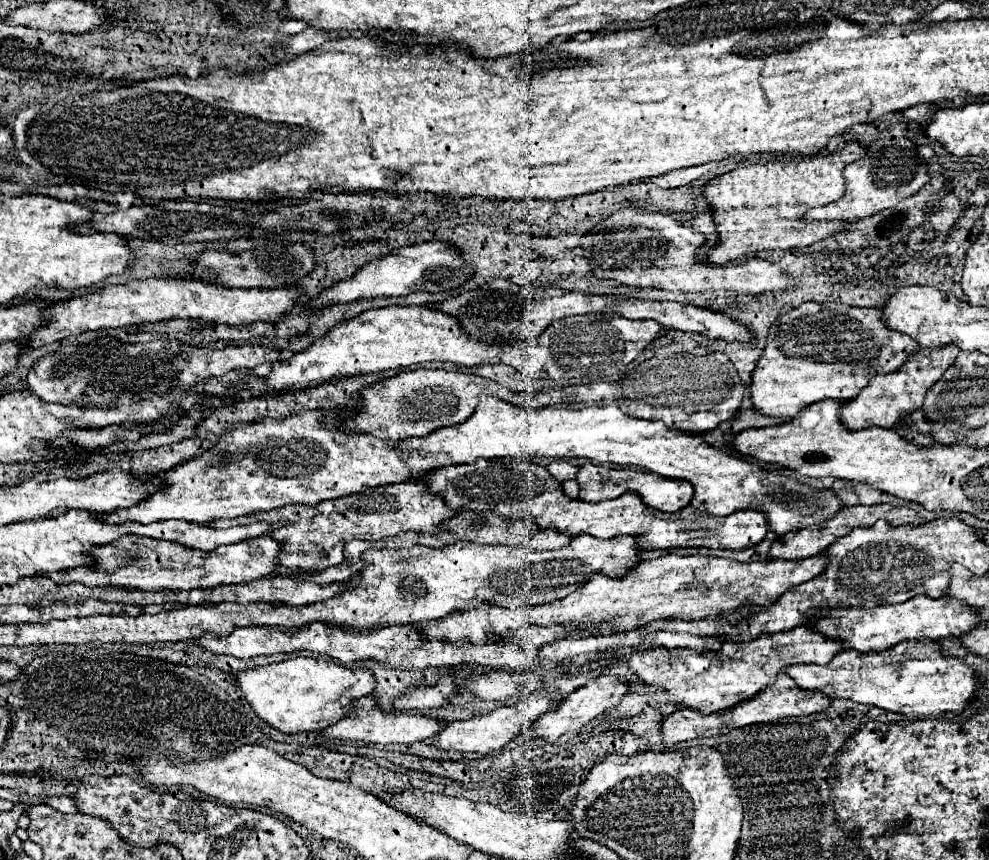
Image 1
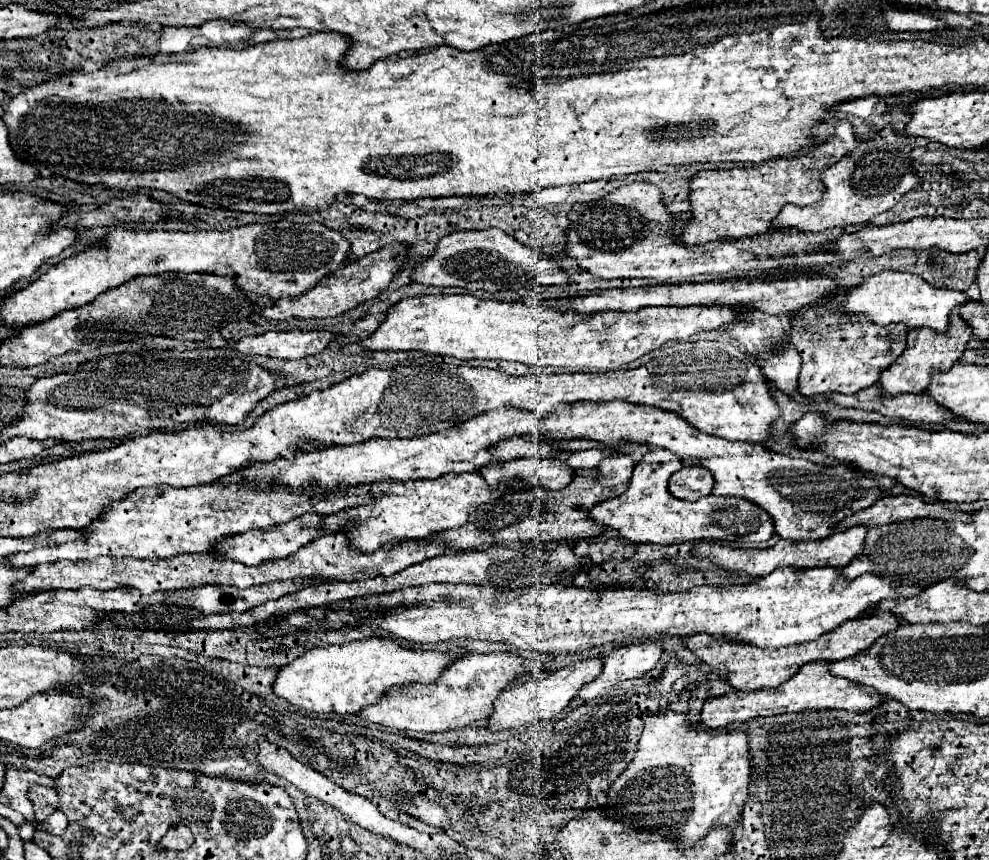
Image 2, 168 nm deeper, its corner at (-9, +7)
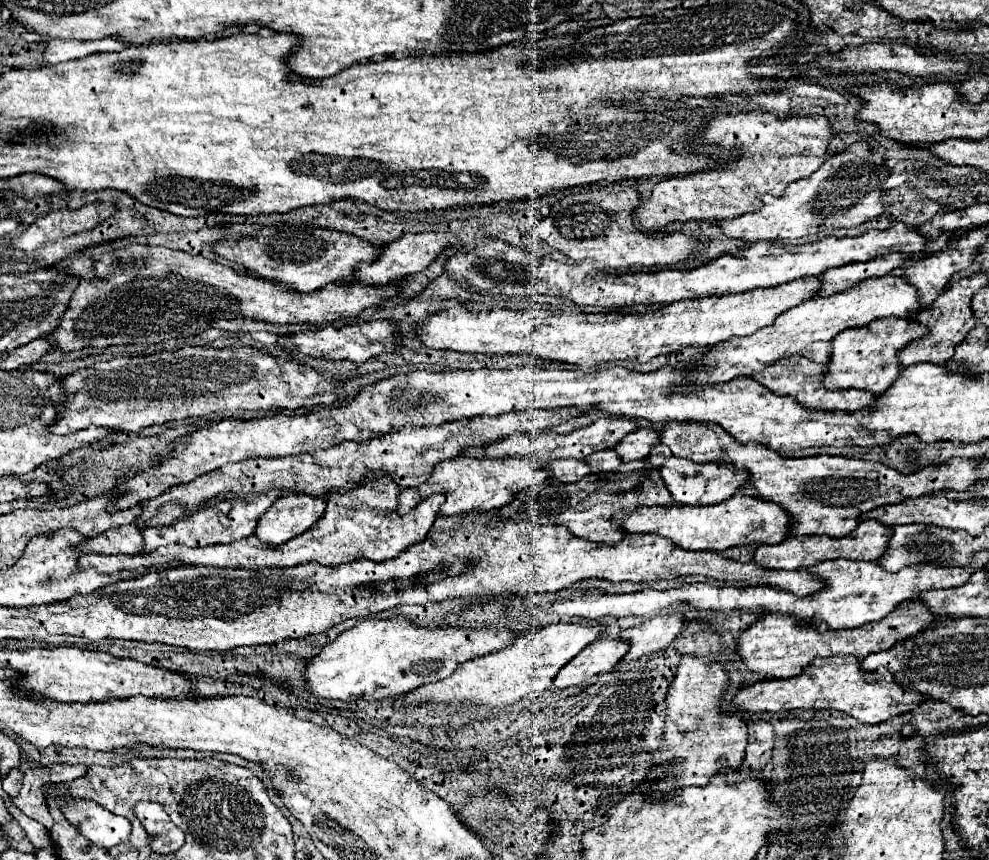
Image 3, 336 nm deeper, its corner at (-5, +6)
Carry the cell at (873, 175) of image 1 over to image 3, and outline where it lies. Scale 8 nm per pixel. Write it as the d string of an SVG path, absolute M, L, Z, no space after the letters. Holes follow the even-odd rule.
M854 143L846 151L828 157L826 163L820 165L812 175L794 181L784 195L762 195L762 207L758 211L716 221L712 225L718 225L726 237L742 239L748 245L756 241L786 241L822 231L856 227L860 223L872 221L884 211L882 197L886 191L880 189L880 183L888 177L888 171L882 169L882 163L884 159L868 151L866 143Z

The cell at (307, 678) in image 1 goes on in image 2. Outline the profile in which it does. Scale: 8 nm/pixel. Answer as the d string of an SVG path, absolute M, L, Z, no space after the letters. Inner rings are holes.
M368 638L360 642L350 642L342 646L326 646L326 648L310 648L302 656L298 656L294 662L282 666L276 674L276 680L272 684L272 690L278 698L288 700L296 708L302 708L306 712L316 712L316 714L358 714L364 706L376 704L378 698L390 690L392 686L404 686L410 682L432 682L436 680L442 670L456 658L458 650L452 654L446 652L412 652L404 650L392 640L380 640L380 638Z

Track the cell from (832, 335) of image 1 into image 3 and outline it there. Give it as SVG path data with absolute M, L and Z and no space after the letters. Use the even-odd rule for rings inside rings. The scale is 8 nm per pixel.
M878 319L864 327L848 329L836 335L832 341L832 359L828 363L828 373L822 383L828 389L862 389L874 395L884 393L898 377L900 359L898 351L904 349L910 341L926 335L924 325L914 323L914 319Z

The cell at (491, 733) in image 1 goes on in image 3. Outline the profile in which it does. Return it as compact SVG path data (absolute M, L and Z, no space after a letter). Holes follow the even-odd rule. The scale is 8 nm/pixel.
M600 637L592 645L588 645L564 671L558 671L552 689L564 689L570 685L580 685L598 673L612 671L614 665L628 653L628 641Z

